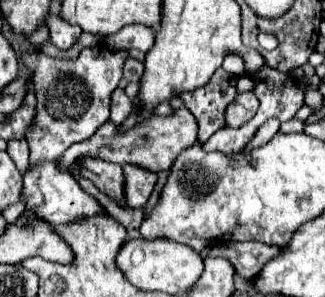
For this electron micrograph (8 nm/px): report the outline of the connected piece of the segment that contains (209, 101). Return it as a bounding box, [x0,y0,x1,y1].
[181,68,235,142]

